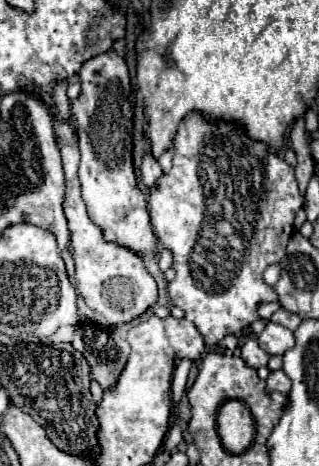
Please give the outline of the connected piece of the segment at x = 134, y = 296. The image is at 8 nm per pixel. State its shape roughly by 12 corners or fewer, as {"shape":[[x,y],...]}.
{"shape":[[56,123],[76,281],[104,327],[144,315],[156,281],[108,245],[80,195],[78,139]]}

